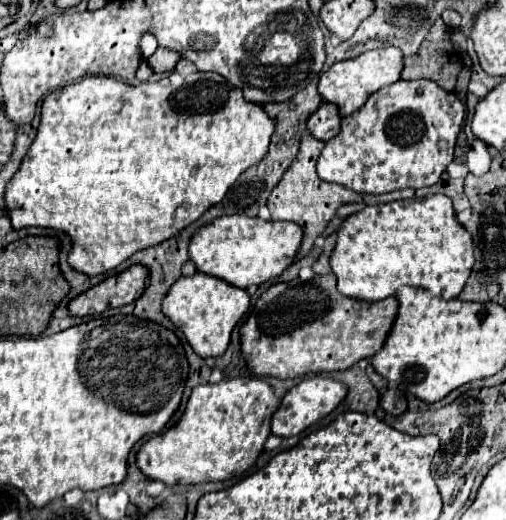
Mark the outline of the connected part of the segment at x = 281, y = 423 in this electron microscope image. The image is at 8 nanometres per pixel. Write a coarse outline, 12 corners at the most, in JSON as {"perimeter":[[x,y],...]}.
{"perimeter":[[308,377],[272,415],[272,435],[292,437],[328,417],[348,385]]}

